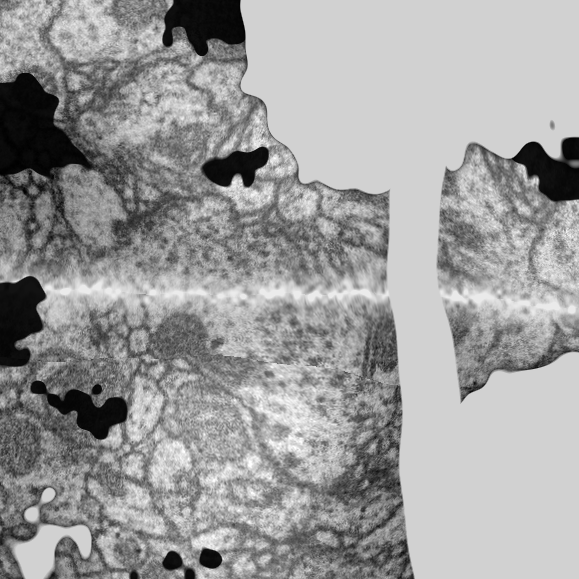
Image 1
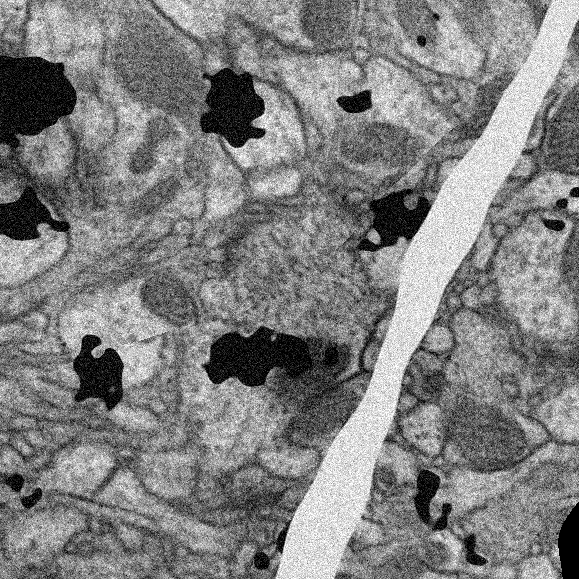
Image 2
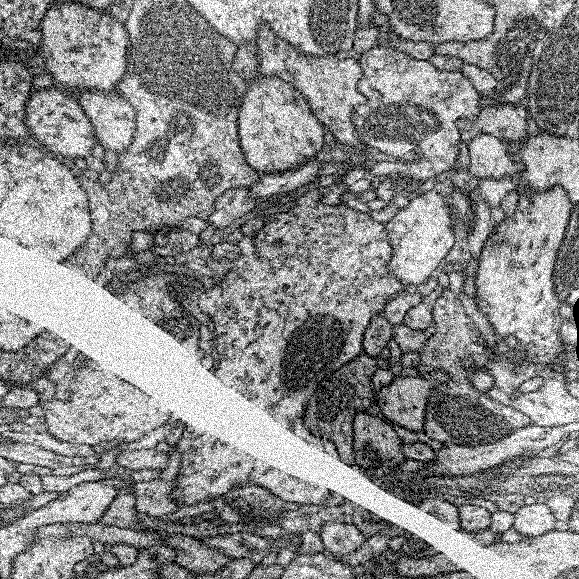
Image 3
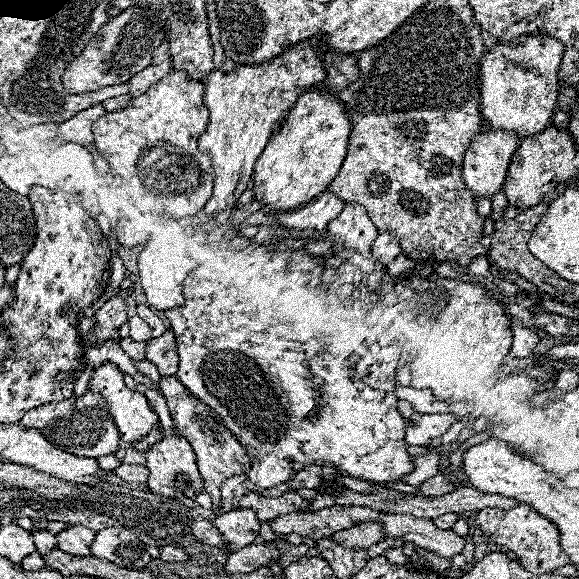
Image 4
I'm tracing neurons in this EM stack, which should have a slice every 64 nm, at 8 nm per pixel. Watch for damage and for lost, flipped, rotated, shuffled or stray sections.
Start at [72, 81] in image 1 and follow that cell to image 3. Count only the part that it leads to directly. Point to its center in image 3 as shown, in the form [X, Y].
[446, 64]

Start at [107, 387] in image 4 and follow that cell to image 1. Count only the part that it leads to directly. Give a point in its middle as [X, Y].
[147, 404]

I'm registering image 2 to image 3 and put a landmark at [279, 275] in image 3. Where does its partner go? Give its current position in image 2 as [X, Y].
[290, 280]

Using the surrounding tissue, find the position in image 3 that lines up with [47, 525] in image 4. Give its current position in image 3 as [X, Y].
[503, 503]

